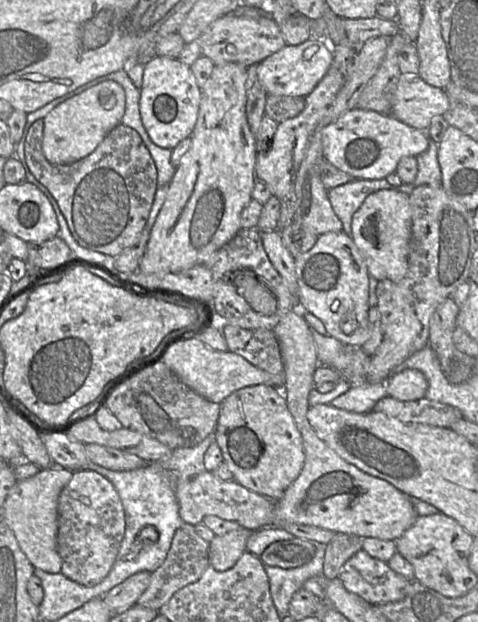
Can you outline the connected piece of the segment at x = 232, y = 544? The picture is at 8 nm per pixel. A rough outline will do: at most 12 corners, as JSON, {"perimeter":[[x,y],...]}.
{"perimeter":[[244,527],[215,535],[209,564],[232,568],[254,531]]}

